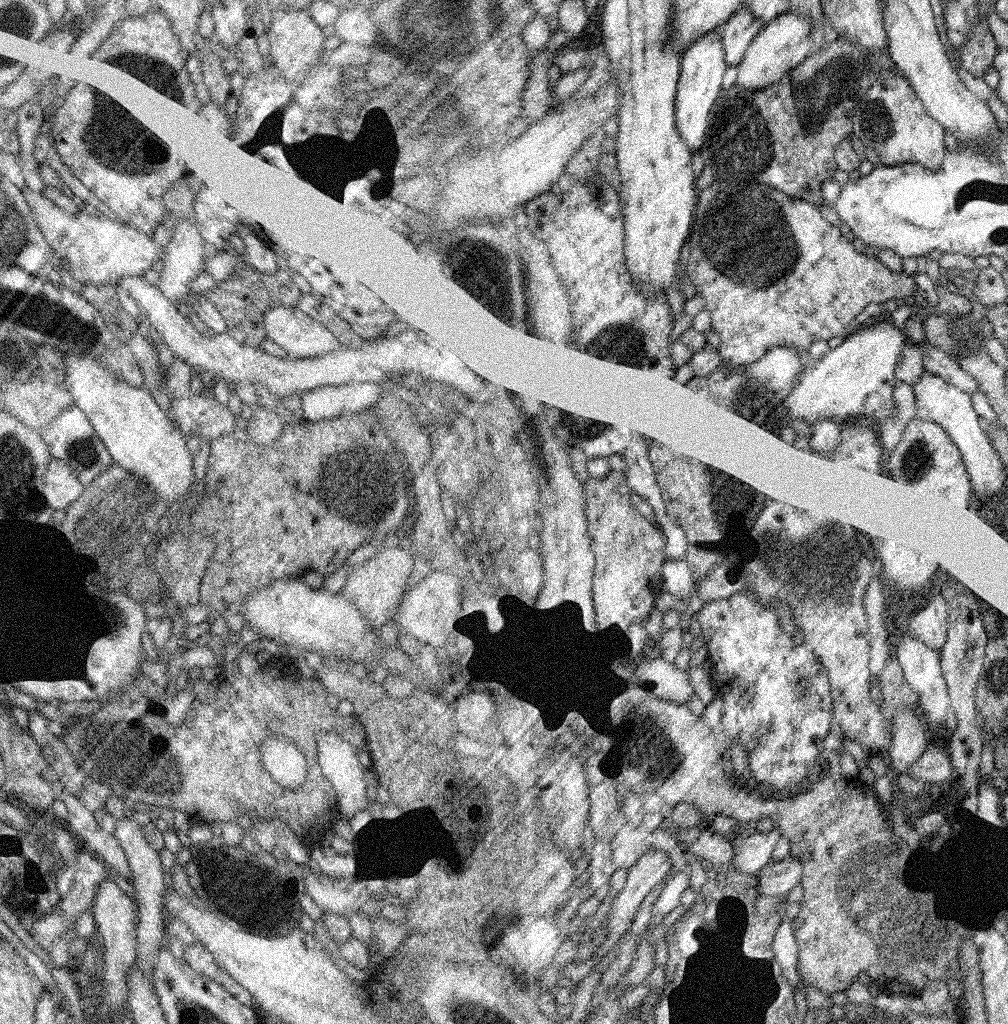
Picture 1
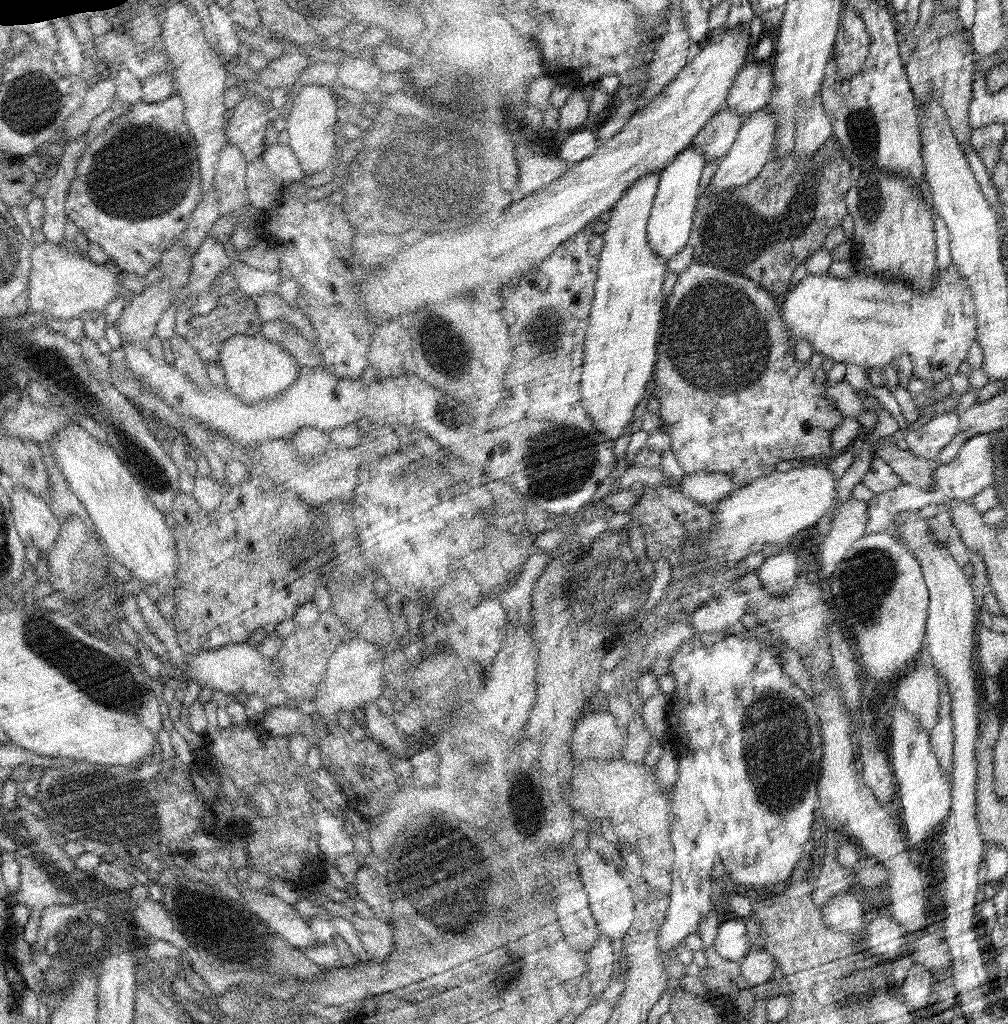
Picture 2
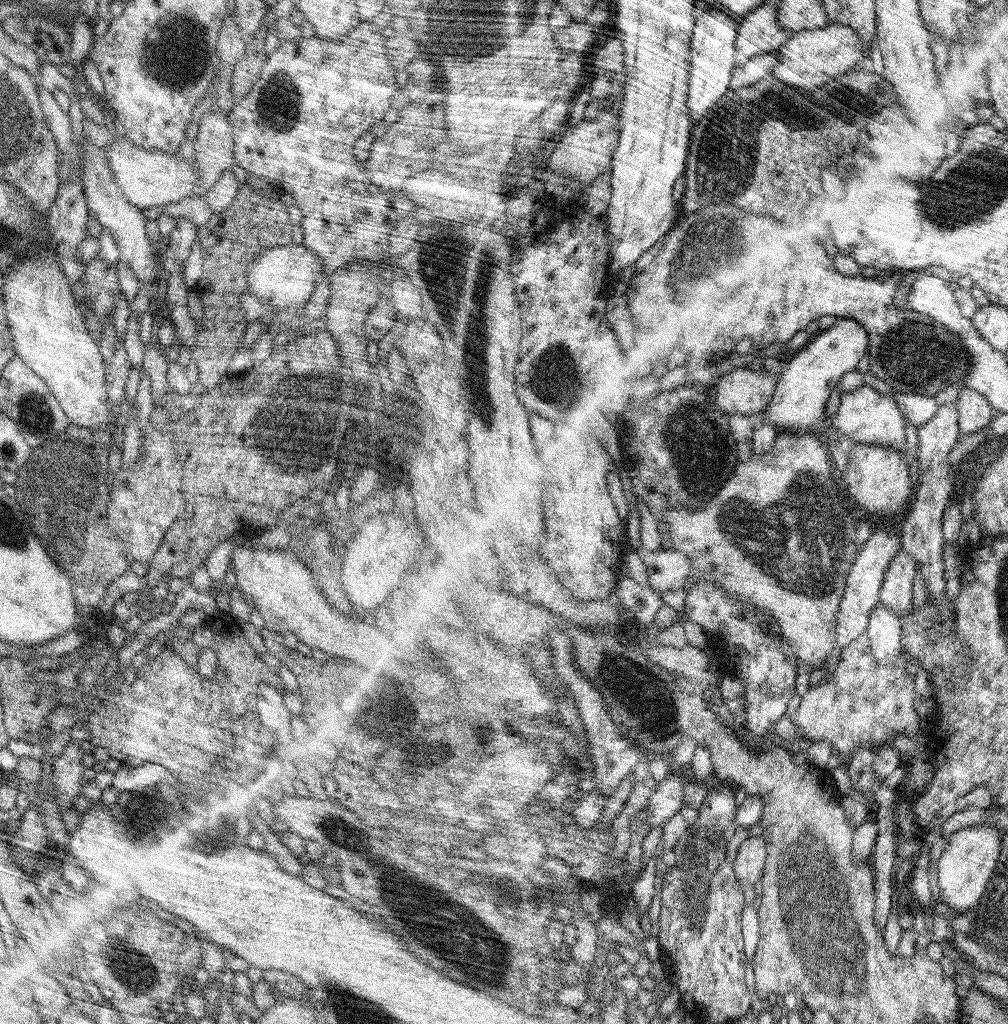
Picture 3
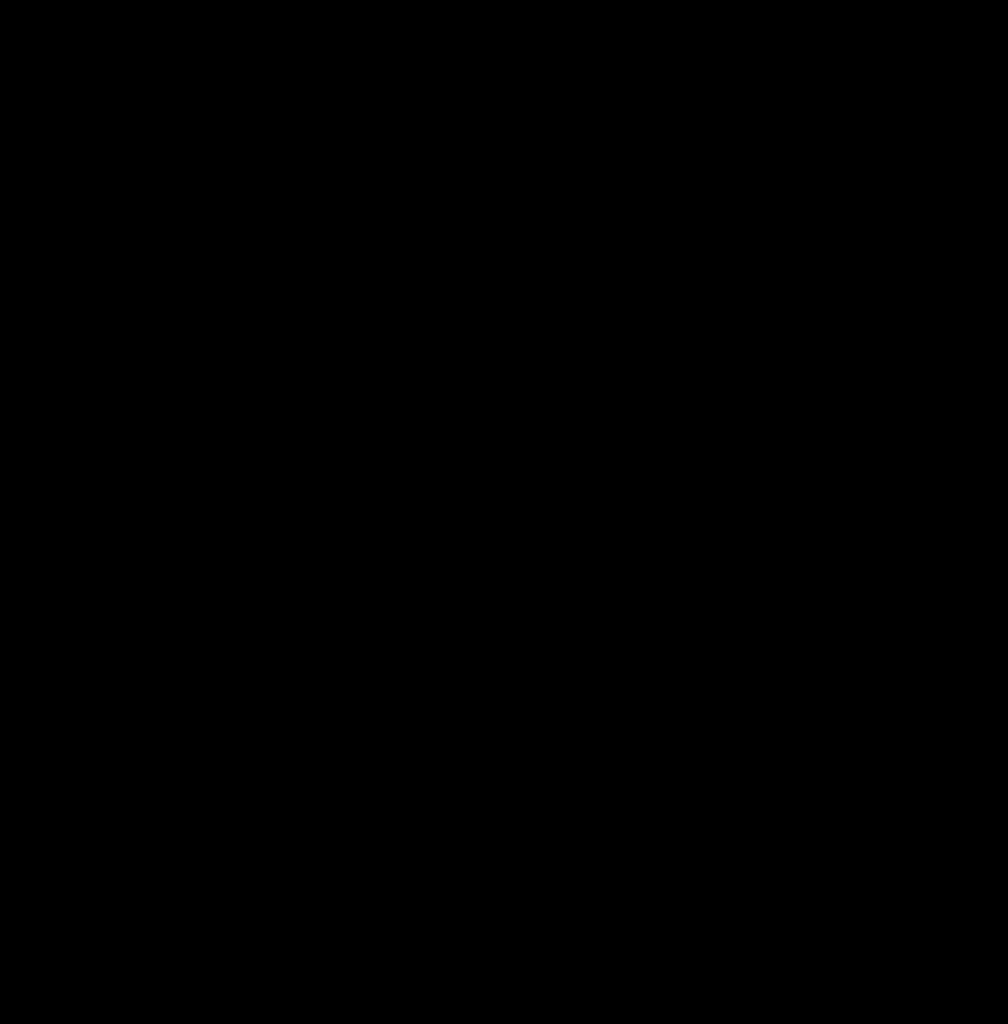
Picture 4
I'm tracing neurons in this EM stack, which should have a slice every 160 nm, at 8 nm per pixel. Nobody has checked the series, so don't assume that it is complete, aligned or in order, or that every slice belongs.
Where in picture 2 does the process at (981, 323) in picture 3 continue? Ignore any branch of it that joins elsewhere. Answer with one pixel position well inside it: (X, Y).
(959, 482)

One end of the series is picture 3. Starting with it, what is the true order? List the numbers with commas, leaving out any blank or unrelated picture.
3, 1, 2

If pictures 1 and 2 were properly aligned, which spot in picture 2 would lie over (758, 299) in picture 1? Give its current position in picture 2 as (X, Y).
(719, 413)

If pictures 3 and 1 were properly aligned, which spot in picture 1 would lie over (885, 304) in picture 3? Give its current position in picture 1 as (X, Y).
(924, 287)

